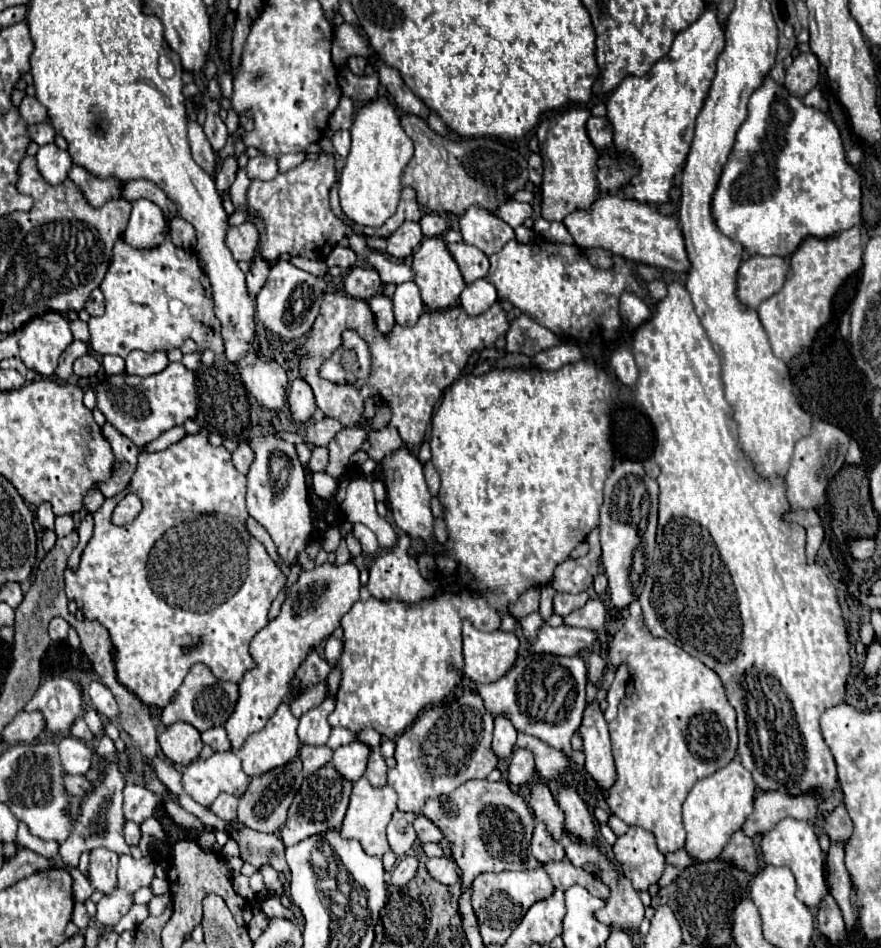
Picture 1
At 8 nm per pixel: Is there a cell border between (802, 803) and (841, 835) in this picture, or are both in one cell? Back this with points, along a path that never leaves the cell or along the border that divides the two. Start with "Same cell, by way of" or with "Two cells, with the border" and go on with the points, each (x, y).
Two cells, with the border (821, 818), (825, 816), (825, 814), (828, 814), (830, 811), (833, 811), (834, 807), (837, 807), (838, 805), (840, 805), (840, 803), (843, 802)

